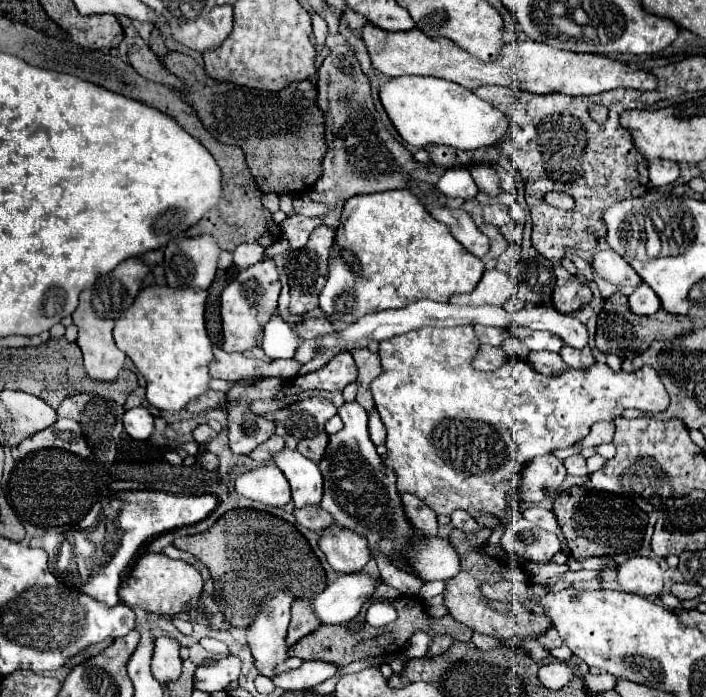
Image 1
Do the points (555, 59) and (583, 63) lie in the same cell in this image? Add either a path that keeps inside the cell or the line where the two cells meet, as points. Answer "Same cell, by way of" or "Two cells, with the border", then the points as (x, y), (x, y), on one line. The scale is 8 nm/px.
Same cell, by way of (569, 56)

